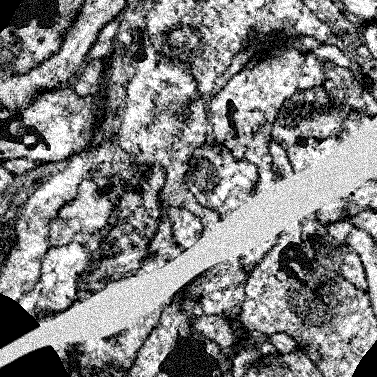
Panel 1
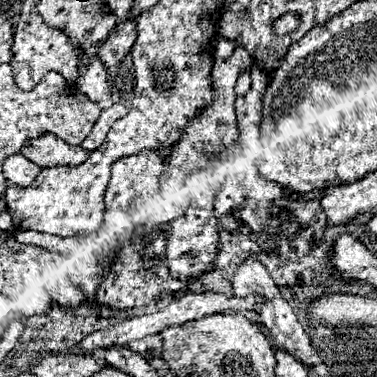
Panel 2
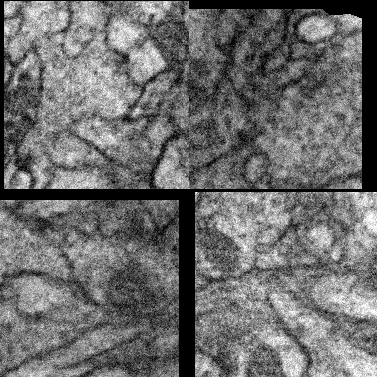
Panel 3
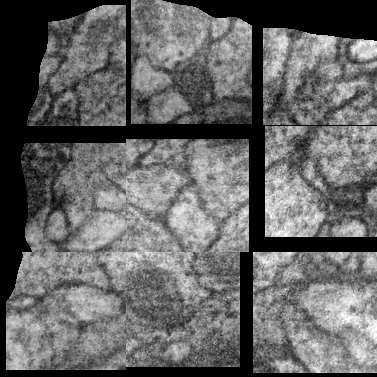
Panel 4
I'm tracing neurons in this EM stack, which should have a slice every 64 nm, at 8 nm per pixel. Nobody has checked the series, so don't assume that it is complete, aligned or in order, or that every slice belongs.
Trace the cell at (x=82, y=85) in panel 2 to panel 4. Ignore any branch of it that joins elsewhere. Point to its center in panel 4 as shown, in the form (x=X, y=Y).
(x=163, y=109)

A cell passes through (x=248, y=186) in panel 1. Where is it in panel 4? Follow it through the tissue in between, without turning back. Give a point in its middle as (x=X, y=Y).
(x=190, y=224)

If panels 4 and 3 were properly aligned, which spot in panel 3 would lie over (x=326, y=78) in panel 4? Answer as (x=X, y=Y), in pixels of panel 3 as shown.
(x=275, y=54)

